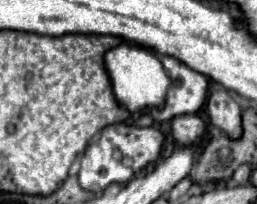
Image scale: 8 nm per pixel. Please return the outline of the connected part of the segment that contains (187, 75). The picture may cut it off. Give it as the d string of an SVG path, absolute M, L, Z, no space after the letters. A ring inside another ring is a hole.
M162 56L164 70L168 72L172 86L168 88L168 98L164 108L150 110L154 122L166 122L180 114L194 114L202 108L208 94L208 80L200 72L192 72L186 64L172 56Z

